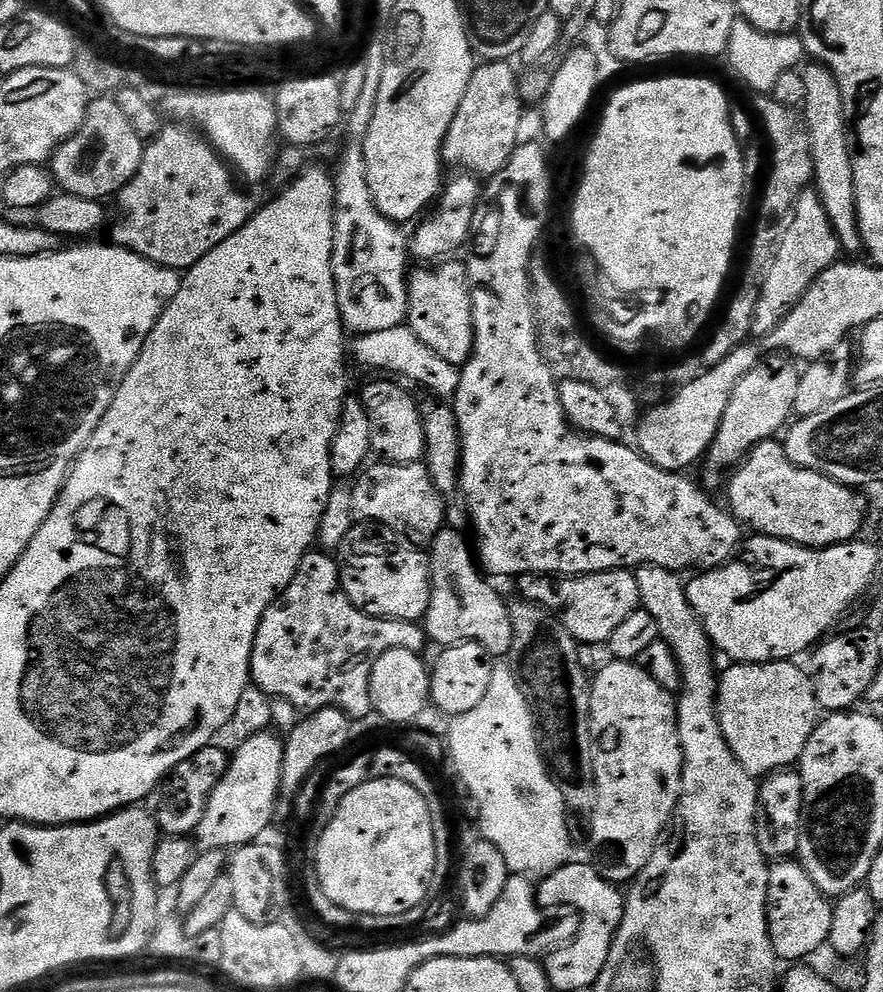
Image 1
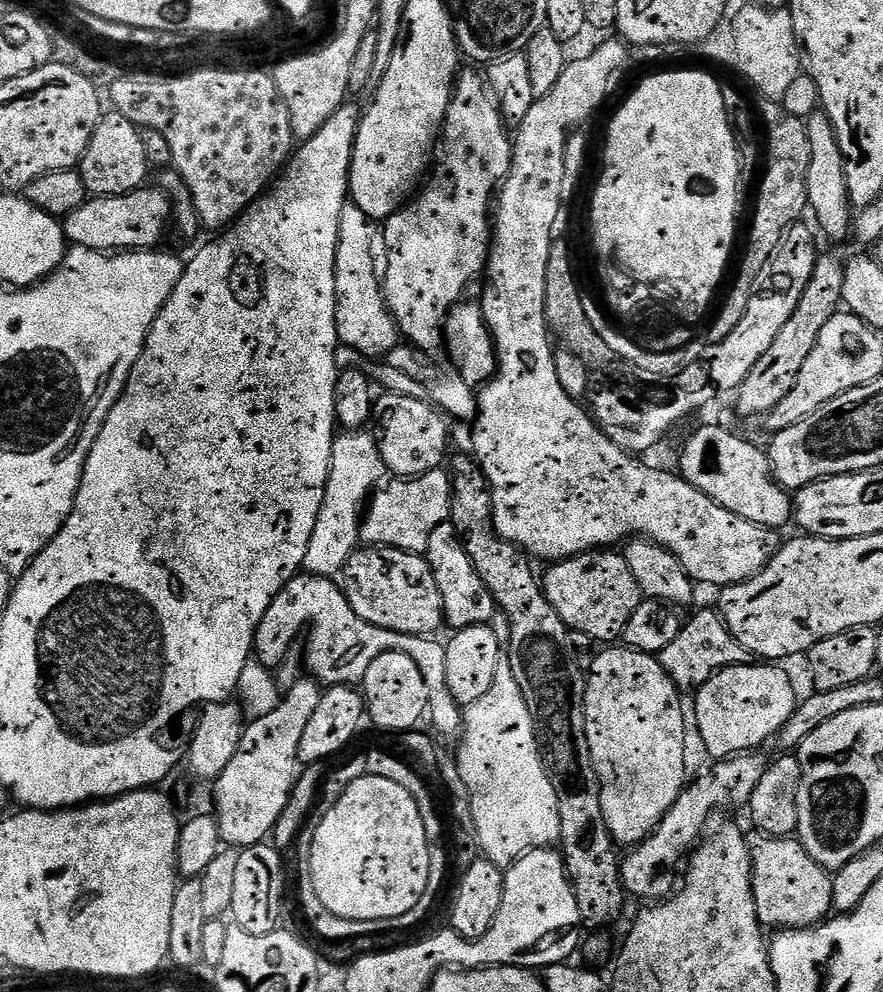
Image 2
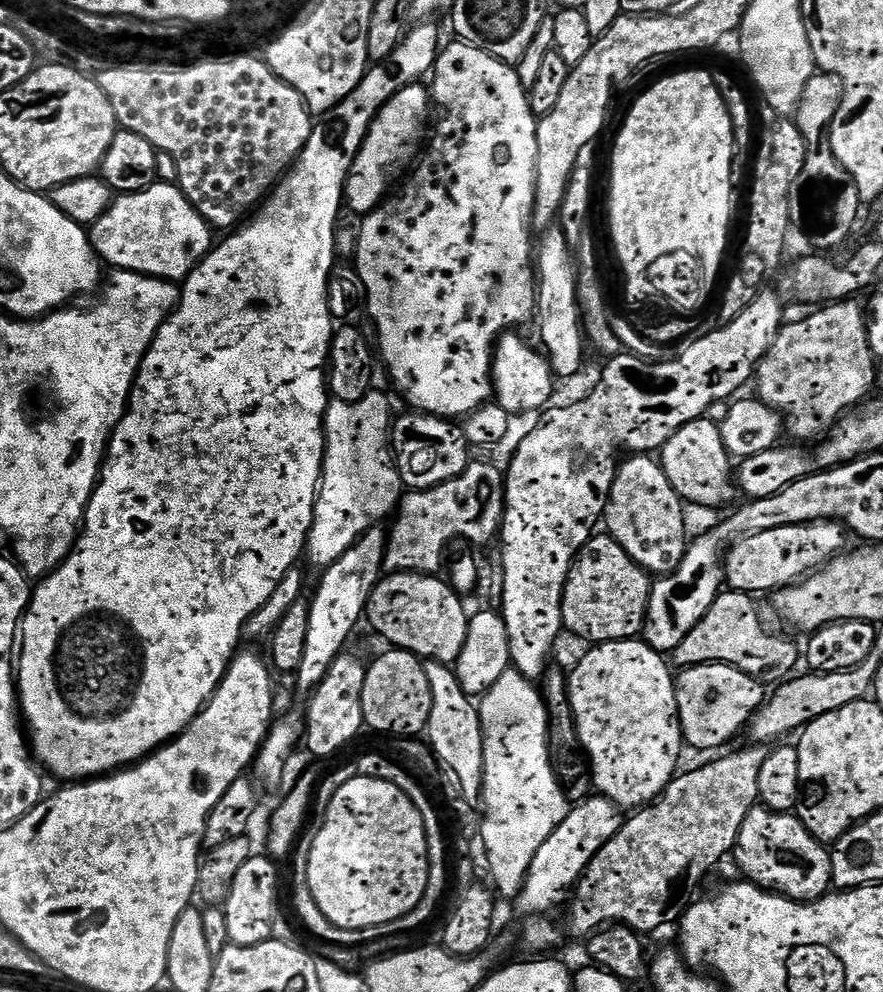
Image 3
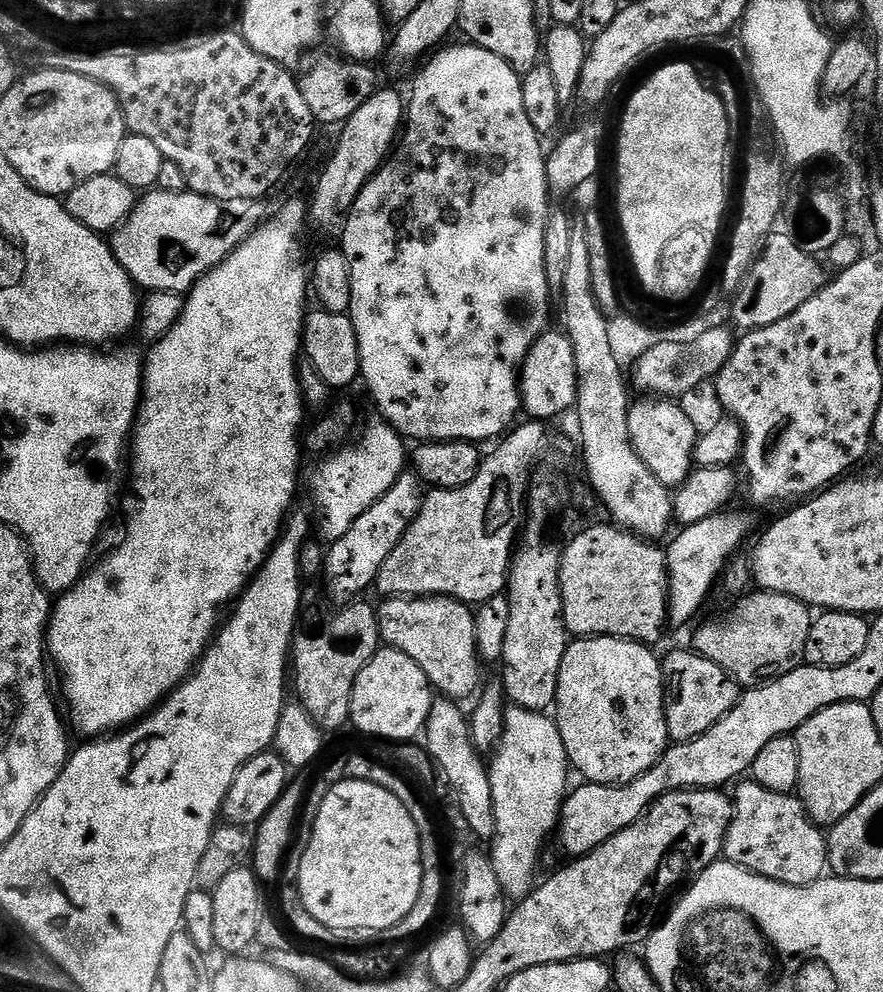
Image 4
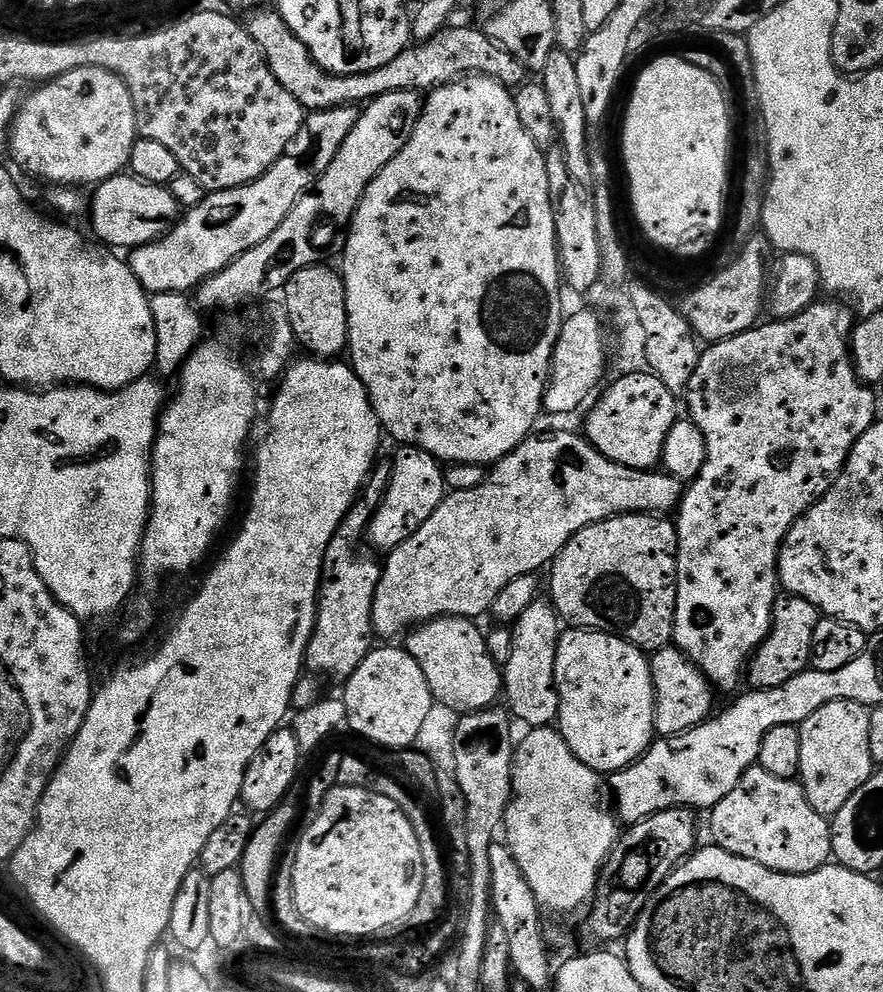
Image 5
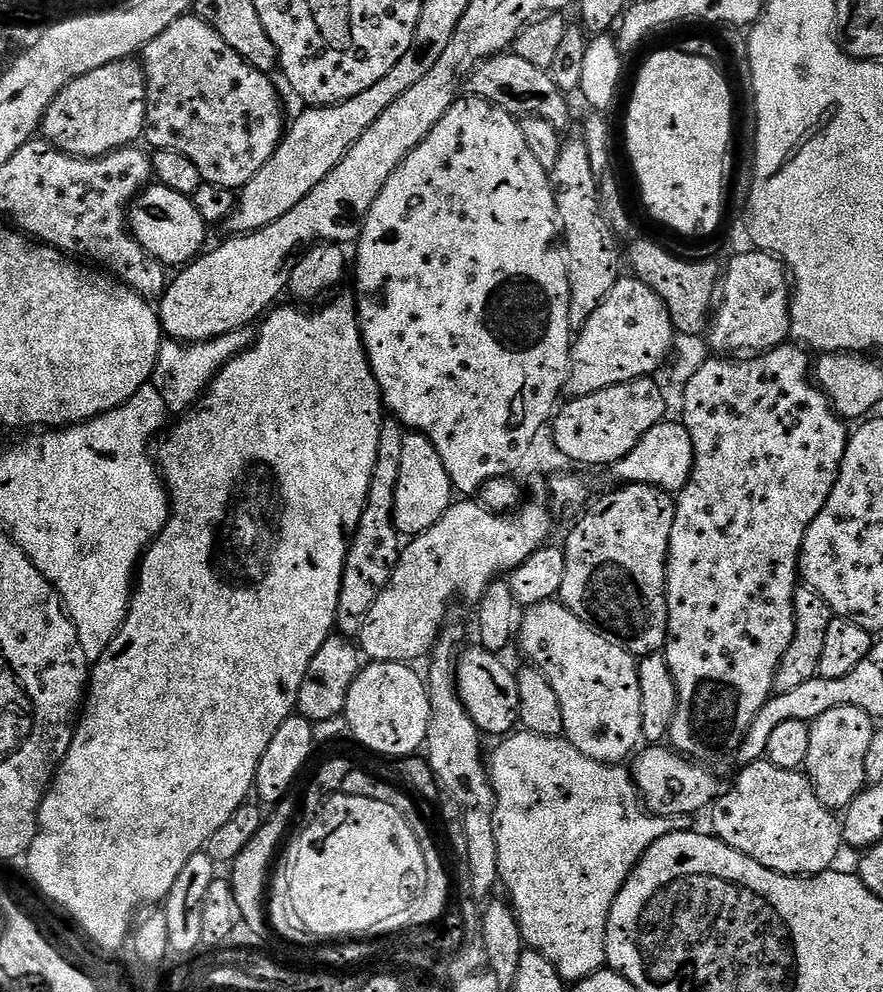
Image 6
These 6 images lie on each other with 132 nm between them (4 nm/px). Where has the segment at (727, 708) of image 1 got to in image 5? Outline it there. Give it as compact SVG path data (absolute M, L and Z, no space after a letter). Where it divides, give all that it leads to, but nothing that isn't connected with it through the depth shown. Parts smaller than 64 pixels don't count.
M675 646L659 648L657 652L651 653L650 663L652 666L652 681L654 682L654 694L656 695L656 713L654 722L656 723L656 736L663 738L666 736L677 736L683 732L689 732L691 728L696 728L703 724L705 720L713 715L712 695L714 689L710 681L705 678L703 672Z

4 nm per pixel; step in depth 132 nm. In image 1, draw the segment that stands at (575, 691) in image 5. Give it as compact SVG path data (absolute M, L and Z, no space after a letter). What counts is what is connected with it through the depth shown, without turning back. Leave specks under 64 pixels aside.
M612 660L602 668L595 673L597 676L594 676L590 684L590 730L596 779L596 805L590 814L590 825L592 824L592 840L598 847L616 848L616 852L601 854L598 875L609 884L624 886L635 880L646 862L650 862L676 815L684 755L676 725L676 700L673 693L658 686L658 682L654 682L654 678L650 678L650 674L646 674L639 663Z

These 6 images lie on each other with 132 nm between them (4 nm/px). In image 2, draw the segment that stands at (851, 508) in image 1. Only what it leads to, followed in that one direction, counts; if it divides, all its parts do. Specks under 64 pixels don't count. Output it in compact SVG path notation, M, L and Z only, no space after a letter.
M708 424L700 428L684 444L680 452L679 475L690 482L702 494L706 494L718 506L746 518L763 528L784 530L794 516L794 500L772 477L772 467L768 453L763 447L751 444L740 436L735 436L728 428Z

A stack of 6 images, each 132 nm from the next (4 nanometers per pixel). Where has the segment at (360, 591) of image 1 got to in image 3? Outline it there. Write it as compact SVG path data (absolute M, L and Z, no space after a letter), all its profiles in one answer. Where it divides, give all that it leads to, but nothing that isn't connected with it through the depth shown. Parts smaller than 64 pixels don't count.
M394 572L381 578L368 595L366 624L393 649L413 652L425 662L437 660L452 666L466 644L470 615L460 600L463 600L461 593L454 591L447 579L439 575Z

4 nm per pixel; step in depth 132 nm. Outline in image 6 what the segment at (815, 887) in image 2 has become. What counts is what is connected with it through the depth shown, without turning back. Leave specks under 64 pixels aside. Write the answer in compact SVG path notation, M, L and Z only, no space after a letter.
M767 758L763 760L755 760L752 764L744 764L741 772L737 774L736 781L732 784L732 789L725 791L715 804L711 805L712 812L712 828L717 840L720 840L726 846L730 846L734 850L738 850L742 854L746 854L750 858L754 858L754 862L758 862L762 866L766 866L770 870L774 870L783 876L816 876L819 872L829 871L833 867L832 864L836 860L836 855L842 849L842 824L838 819L837 813L831 808L822 806L822 802L818 802L818 794L814 790L814 786L809 782L807 775L800 770L782 770L778 766L774 766Z

